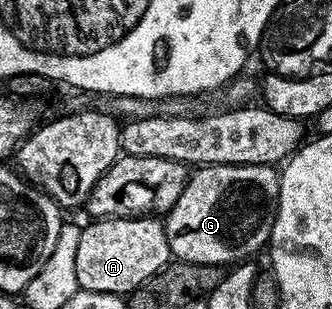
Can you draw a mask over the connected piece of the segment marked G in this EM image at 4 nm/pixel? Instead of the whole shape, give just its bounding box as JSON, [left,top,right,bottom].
[164,164,280,266]

